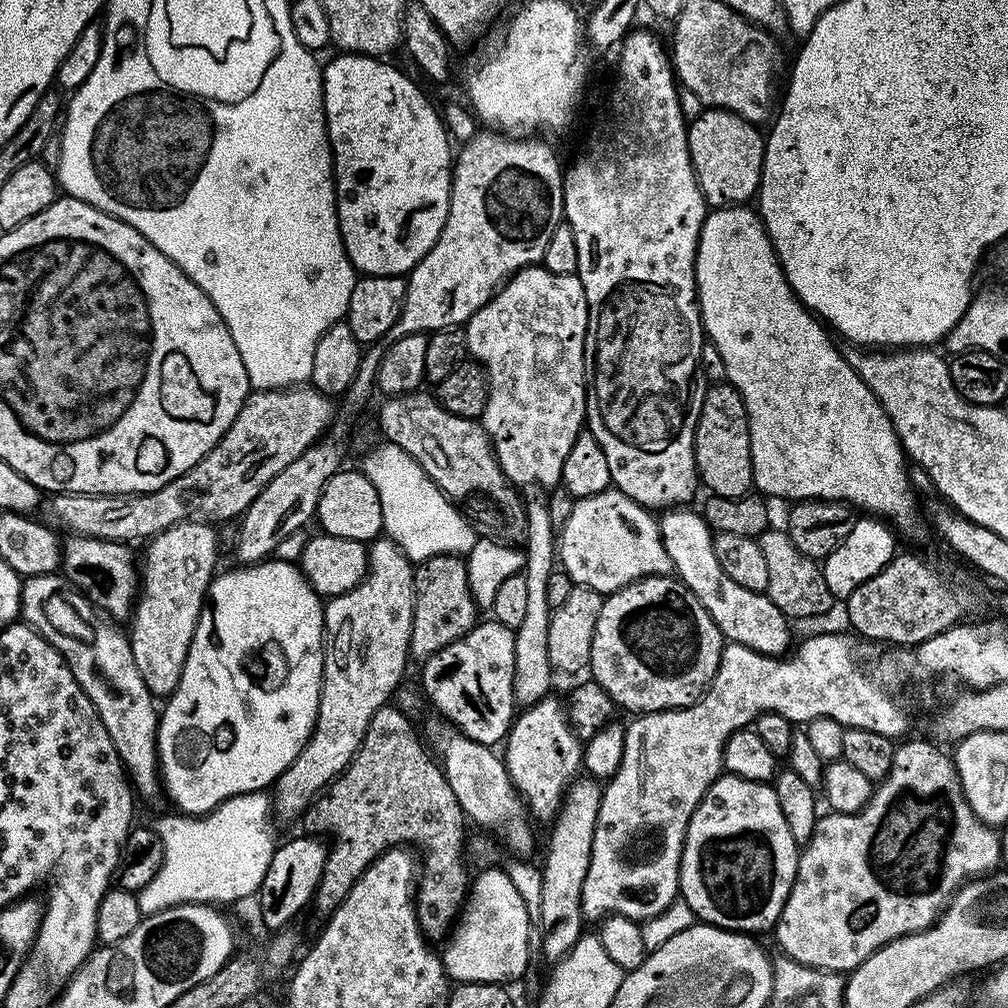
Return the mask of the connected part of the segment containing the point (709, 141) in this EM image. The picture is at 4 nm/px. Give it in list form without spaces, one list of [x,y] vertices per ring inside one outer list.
[[[705,107],[688,126],[688,149],[700,189],[712,206],[744,206],[760,191],[765,137],[757,125],[725,108]]]

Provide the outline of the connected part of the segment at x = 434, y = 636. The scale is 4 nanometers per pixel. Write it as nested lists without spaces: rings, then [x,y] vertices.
[[[435,556],[419,561],[415,565],[412,578],[414,606],[412,607],[412,641],[410,653],[417,661],[423,662],[428,657],[450,646],[462,638],[478,623],[476,600],[470,590],[470,578],[466,574],[465,557]]]

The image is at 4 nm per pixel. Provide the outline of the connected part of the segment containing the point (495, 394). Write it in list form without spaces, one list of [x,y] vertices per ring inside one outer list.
[[[542,266],[522,268],[497,288],[496,293],[468,319],[463,325],[468,343],[468,355],[475,363],[481,365],[488,377],[488,397],[482,417],[482,427],[492,444],[496,461],[500,464],[502,474],[513,486],[520,484],[541,484],[544,490],[551,490],[560,484],[562,462],[566,462],[566,454],[570,454],[571,447],[586,428],[586,413],[588,410],[588,393],[584,383],[584,347],[586,346],[586,330],[588,329],[588,307],[586,306],[586,290],[582,286],[580,277],[570,274],[554,274]]]

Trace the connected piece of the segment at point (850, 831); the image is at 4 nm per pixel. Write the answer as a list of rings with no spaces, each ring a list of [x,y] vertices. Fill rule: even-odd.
[[[912,740],[909,744],[900,744],[894,754],[894,762],[890,774],[885,780],[875,785],[870,802],[860,812],[842,814],[829,811],[828,816],[821,815],[816,822],[816,829],[808,843],[803,845],[796,862],[796,881],[786,898],[786,906],[782,906],[782,914],[778,918],[774,935],[780,943],[780,952],[794,962],[805,964],[806,967],[820,968],[822,971],[847,974],[853,972],[858,965],[866,962],[866,958],[877,948],[886,946],[899,936],[909,936],[921,932],[936,923],[941,912],[948,907],[957,888],[973,878],[979,878],[993,870],[999,869],[1002,863],[1000,855],[1000,834],[993,825],[983,824],[970,810],[970,802],[966,802],[956,766],[951,755],[948,756],[935,743],[927,744],[924,740]]]

